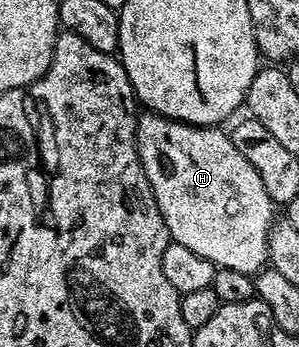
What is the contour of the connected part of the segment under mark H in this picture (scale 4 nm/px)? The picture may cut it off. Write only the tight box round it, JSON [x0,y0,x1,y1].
[136,113,274,277]

